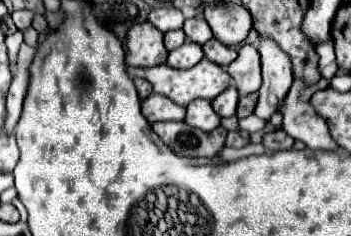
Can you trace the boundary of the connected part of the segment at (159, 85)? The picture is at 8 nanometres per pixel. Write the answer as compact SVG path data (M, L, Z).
M206 57L196 65L196 67L190 67L190 69L172 69L168 67L166 63L160 65L160 67L150 67L150 69L142 69L142 67L128 67L128 75L130 77L142 77L142 79L148 79L152 85L154 85L154 91L160 93L160 95L166 95L168 99L176 101L178 105L186 107L190 101L194 99L216 99L230 83L232 83L232 77L224 71L224 67L218 67L216 63L208 61Z

